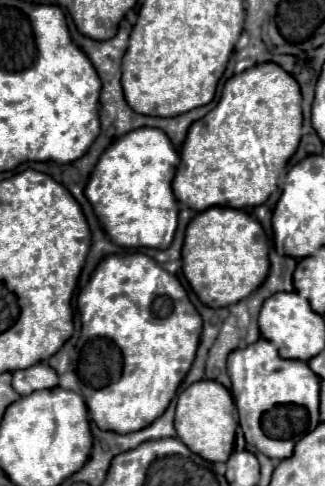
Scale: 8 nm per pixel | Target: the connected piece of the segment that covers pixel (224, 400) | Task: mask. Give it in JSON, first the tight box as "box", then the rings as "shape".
{"box":[174,381,238,463],"shape":[[[196,381],[180,393],[174,425],[180,441],[184,441],[184,445],[188,445],[188,449],[192,449],[196,455],[212,463],[228,461],[234,449],[234,435],[238,427],[234,399],[228,389],[218,381]]]}

